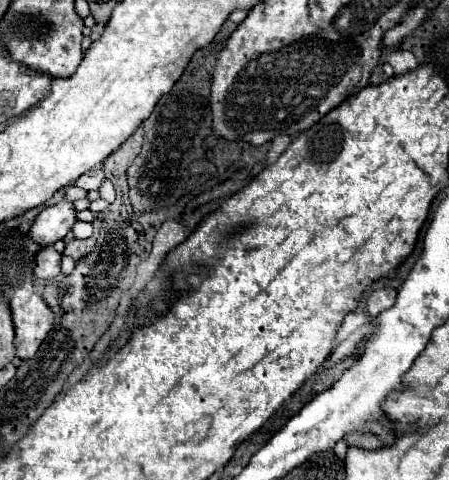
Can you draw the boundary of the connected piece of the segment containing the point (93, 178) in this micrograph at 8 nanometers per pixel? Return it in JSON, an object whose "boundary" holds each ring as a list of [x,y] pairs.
{"boundary":[[[99,167],[99,169],[89,171],[89,173],[85,173],[83,177],[79,177],[79,179],[77,179],[77,187],[83,187],[85,191],[93,191],[93,189],[99,189],[105,179],[107,179],[107,177],[105,177],[105,171],[101,171],[101,167]]]}

